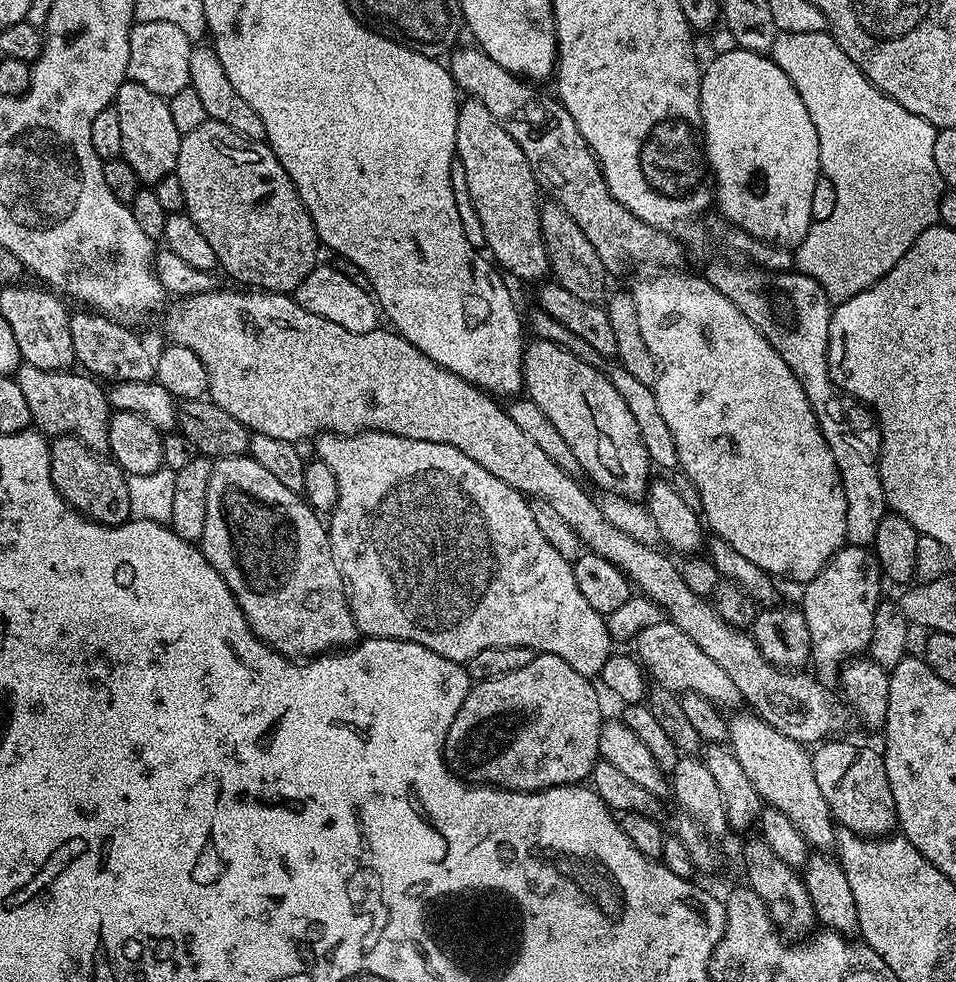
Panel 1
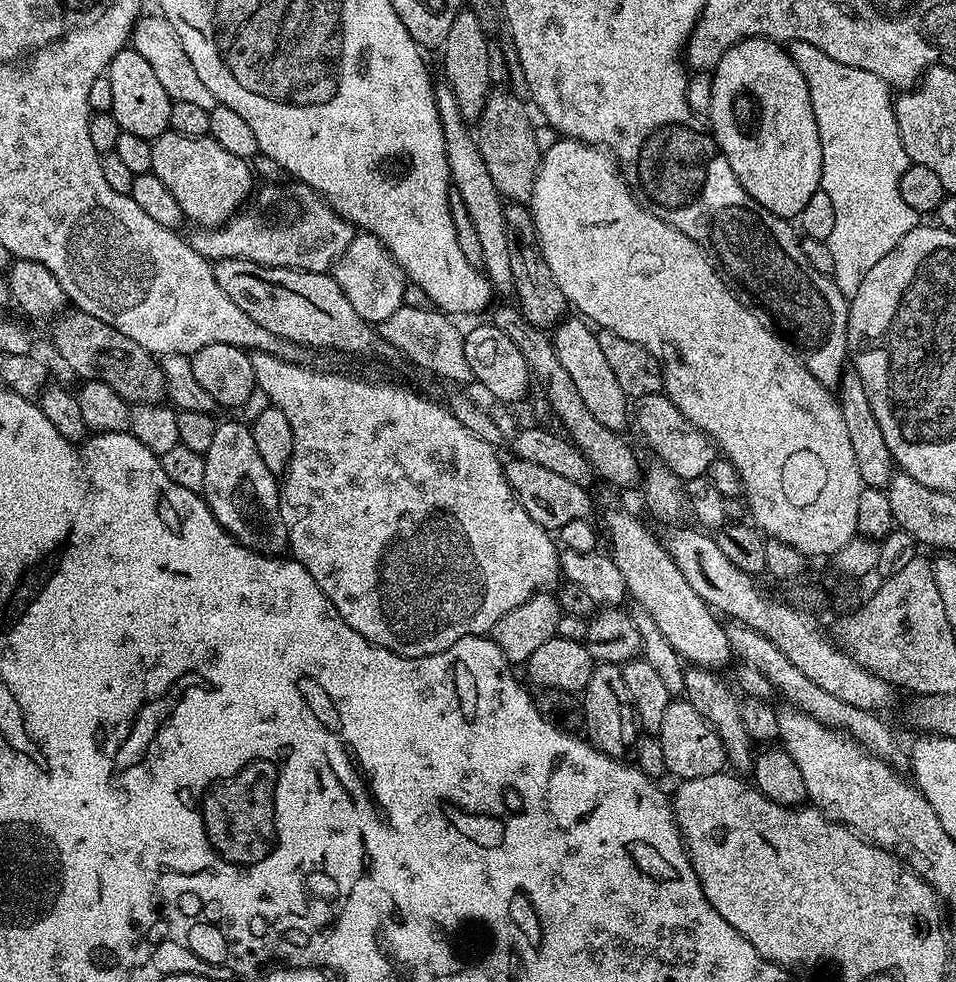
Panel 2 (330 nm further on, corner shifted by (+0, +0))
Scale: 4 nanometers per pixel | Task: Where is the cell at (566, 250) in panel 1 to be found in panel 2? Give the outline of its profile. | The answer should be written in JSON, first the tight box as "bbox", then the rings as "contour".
{"bbox":[475,88,542,202],"contour":[[[498,88],[489,91],[486,106],[475,125],[476,145],[482,154],[482,162],[486,162],[486,171],[505,201],[528,202],[532,199],[540,169],[542,143],[536,137],[536,128],[528,117],[529,105],[524,105],[514,93]]]}

